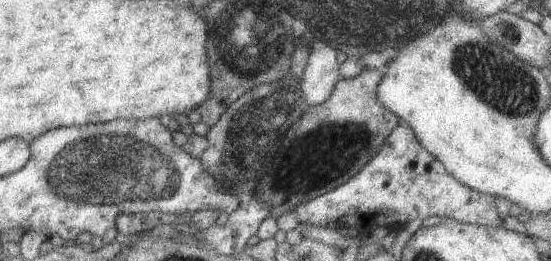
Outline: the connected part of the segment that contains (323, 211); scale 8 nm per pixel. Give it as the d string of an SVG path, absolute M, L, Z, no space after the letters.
M403 123L387 137L381 152L359 175L330 193L301 203L293 212L301 224L331 229L351 227L358 231L360 238L365 238L375 228L386 227L397 232L409 221L431 216L497 228L502 226L502 220L496 213L495 202L495 196L480 194L459 183L441 161L419 143L411 125Z

